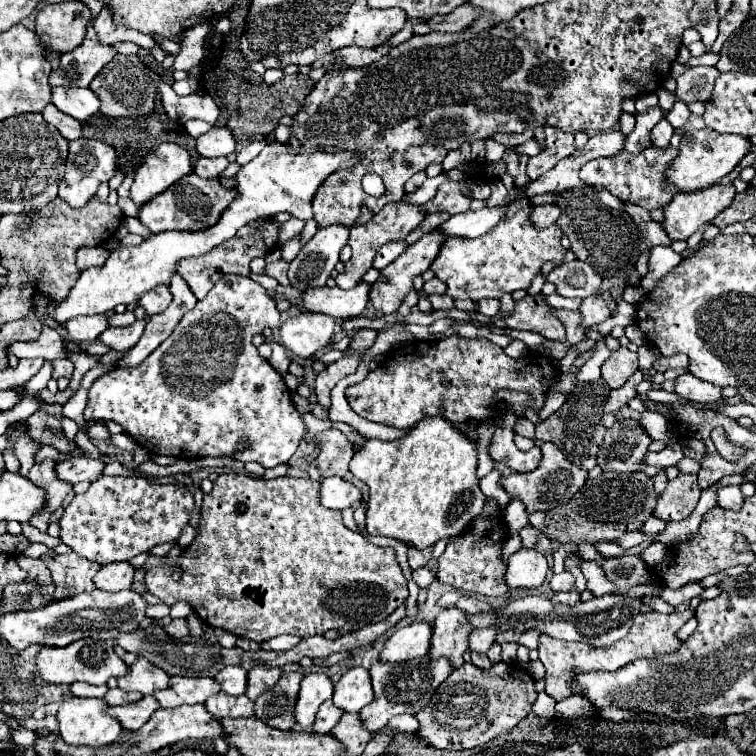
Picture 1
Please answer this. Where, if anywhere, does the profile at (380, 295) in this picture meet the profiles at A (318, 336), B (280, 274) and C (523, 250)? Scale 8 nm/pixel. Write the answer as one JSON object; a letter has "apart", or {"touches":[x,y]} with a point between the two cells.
{"A":"apart","B":"apart","C":{"touches":[438,253]}}

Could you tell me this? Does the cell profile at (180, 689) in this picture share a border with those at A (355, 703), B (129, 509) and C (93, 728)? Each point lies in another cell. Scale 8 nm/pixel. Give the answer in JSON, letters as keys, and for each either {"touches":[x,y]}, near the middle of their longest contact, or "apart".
{"A":"apart","B":"apart","C":"apart"}

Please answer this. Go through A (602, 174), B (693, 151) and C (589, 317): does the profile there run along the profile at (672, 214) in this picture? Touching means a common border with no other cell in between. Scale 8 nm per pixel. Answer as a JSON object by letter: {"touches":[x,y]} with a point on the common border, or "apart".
{"A":{"touches":[671,201]},"B":{"touches":[698,189]},"C":"apart"}

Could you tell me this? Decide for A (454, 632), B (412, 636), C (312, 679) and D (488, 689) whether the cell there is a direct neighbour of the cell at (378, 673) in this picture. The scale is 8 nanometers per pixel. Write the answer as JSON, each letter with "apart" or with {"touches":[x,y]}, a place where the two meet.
{"A":{"touches":[442,656]},"B":{"touches":[402,662]},"C":"apart","D":{"touches":[434,692]}}

